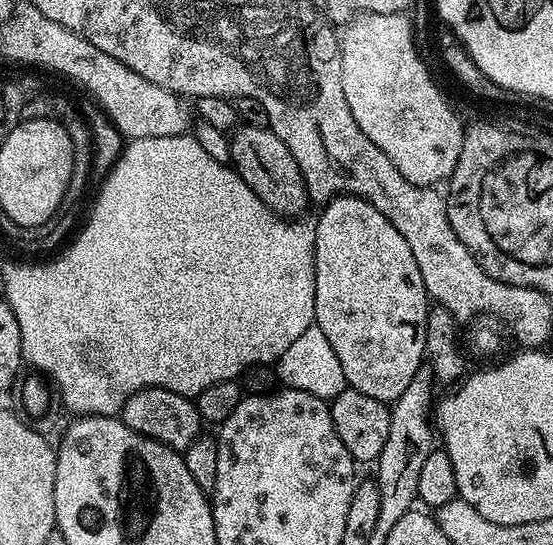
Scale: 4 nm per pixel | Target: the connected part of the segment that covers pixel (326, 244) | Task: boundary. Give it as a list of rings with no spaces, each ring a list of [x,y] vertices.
[[[342,195],[333,198],[324,206],[321,218],[315,221],[315,324],[327,335],[327,340],[331,342],[331,348],[335,350],[335,356],[339,358],[339,363],[343,367],[346,386],[355,391],[363,391],[363,395],[371,395],[371,399],[379,399],[386,403],[392,403],[407,391],[407,386],[411,384],[411,379],[423,368],[426,360],[425,340],[427,339],[427,319],[431,308],[431,298],[425,290],[423,275],[419,275],[419,263],[415,263],[415,255],[411,255],[411,247],[407,247],[407,239],[391,227],[387,215],[379,212],[371,202],[365,201],[361,197],[351,197]]]

